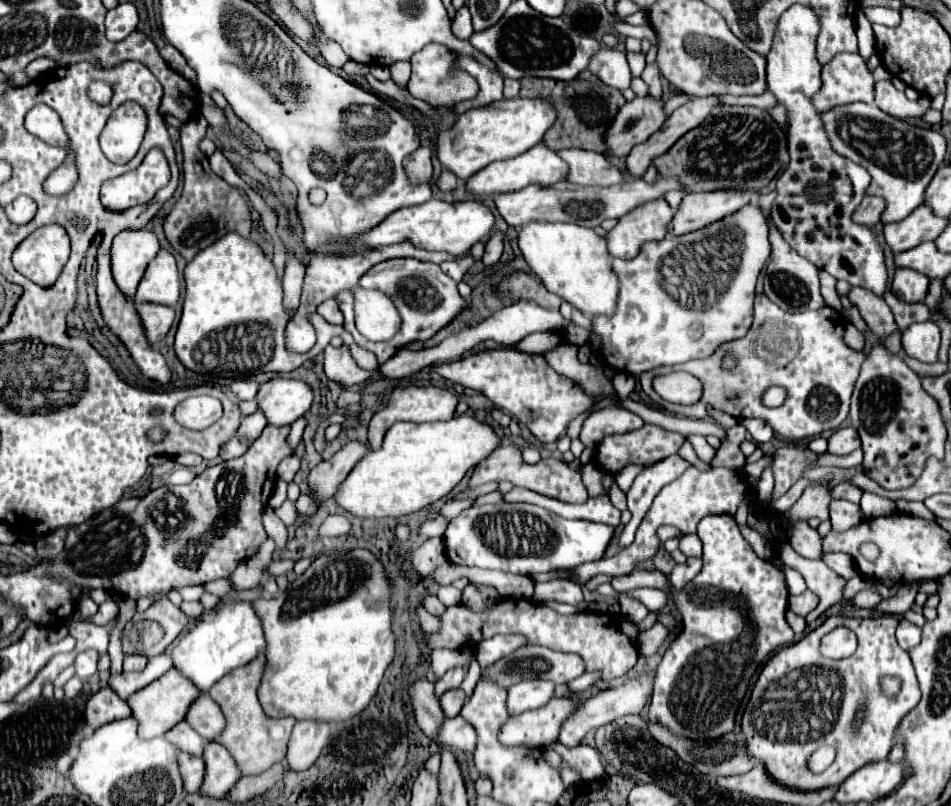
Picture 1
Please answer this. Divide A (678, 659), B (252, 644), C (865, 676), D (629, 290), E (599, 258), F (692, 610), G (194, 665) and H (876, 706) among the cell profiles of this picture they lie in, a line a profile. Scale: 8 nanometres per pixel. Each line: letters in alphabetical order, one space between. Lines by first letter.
A F
B G
C H
D
E

